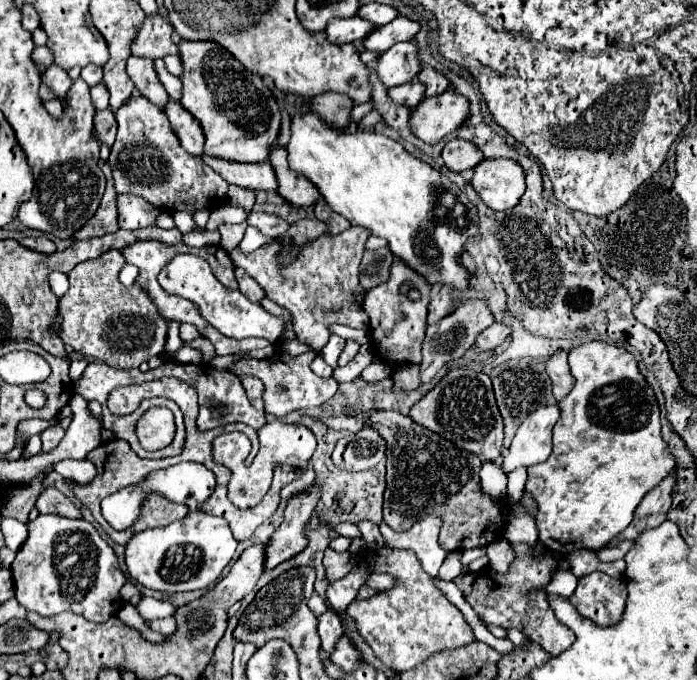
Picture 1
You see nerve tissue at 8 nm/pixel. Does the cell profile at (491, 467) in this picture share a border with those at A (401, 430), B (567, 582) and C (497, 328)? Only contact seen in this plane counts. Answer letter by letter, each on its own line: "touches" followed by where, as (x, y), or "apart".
A: touches (482, 488)
B: apart
C: apart

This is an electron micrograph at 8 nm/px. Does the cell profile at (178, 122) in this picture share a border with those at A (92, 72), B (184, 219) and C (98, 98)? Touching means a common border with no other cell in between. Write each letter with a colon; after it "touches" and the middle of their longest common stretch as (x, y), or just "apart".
A: apart
B: apart
C: apart

